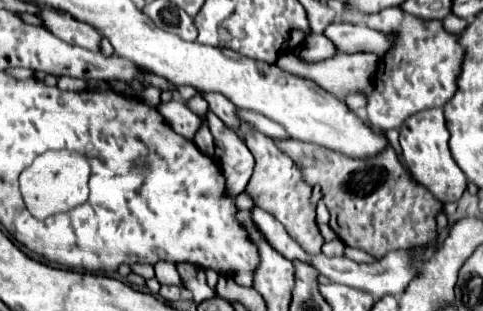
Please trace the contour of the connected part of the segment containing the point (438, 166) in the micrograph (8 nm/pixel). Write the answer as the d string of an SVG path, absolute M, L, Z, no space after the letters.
M427 108L427 112L417 112L415 116L409 116L403 120L403 128L399 128L399 144L401 144L401 156L411 170L413 178L425 186L437 200L441 202L455 202L467 188L467 178L461 172L461 168L451 160L449 152L449 132L445 128L445 118L441 108Z

